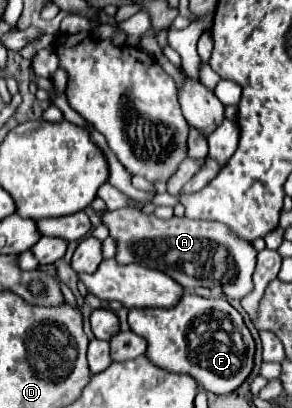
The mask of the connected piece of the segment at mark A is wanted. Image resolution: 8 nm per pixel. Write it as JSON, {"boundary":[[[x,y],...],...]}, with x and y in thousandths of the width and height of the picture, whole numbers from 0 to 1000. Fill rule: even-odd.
{"boundary":[[[432,507],[432,512],[397,512],[397,517],[356,517],[349,527],[356,551],[370,551],[377,561],[377,581],[404,591],[404,620],[397,620],[397,640],[418,650],[438,645],[473,645],[514,659],[541,659],[555,669],[568,669],[575,679],[589,679],[603,694],[616,694],[630,703],[630,713],[664,713],[671,703],[712,703],[712,708],[740,708],[753,703],[760,718],[788,733],[829,733],[863,713],[863,669],[877,654],[877,615],[849,591],[822,591],[815,581],[801,581],[774,551],[760,547],[726,547],[726,542],[664,542],[664,537],[610,537],[589,532],[575,542],[541,537],[527,527],[493,527],[486,517],[459,512],[459,507]],[[630,650],[664,650],[651,664],[630,659]]]}

